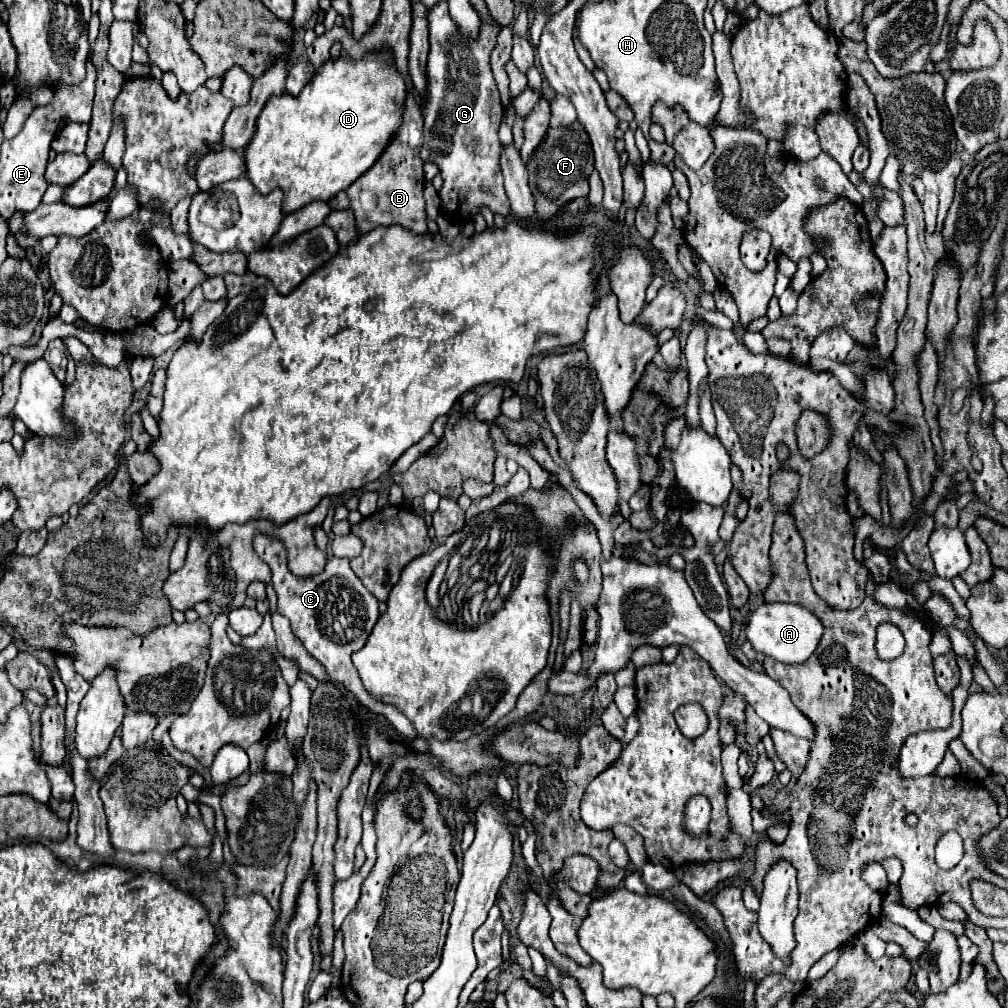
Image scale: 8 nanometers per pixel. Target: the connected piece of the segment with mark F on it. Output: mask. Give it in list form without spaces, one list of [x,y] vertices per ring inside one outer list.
[[[582,125],[572,127],[550,127],[546,141],[538,147],[538,153],[528,163],[530,189],[536,197],[536,213],[542,221],[558,213],[558,209],[572,199],[588,195],[588,177],[594,171],[594,151],[590,149],[588,133]]]

